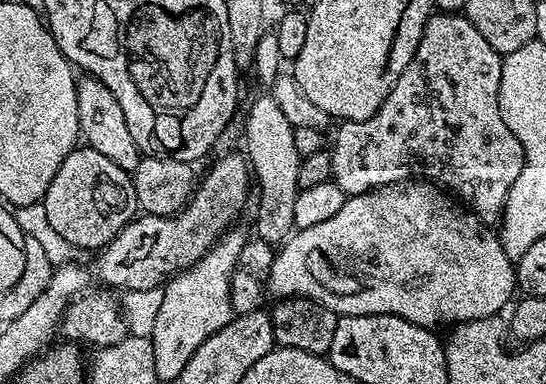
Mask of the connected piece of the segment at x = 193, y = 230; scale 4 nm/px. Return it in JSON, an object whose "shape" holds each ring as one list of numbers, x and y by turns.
{"shape":[[223,155,207,171,207,176,198,180,191,200,176,215,140,214,127,226,116,233,115,238,98,252,95,267,99,275,111,287,125,287,128,292,162,288,176,275,191,269,217,243,228,230,227,227,239,215,239,210,247,203,247,190,253,187,253,172,244,156]]}

